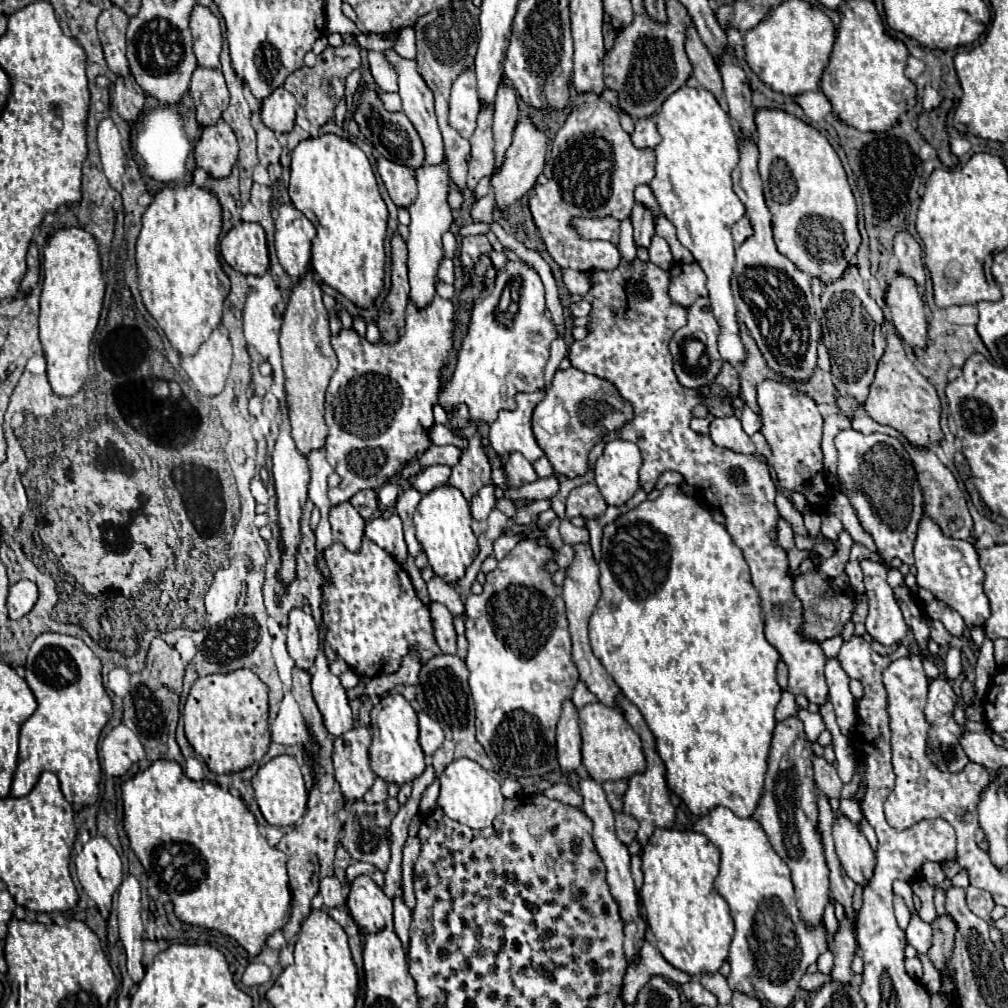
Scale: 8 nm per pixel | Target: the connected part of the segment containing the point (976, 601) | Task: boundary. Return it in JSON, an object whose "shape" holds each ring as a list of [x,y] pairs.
{"shape":[[[925,514],[915,542],[915,568],[919,588],[929,590],[937,600],[955,608],[969,630],[983,626],[989,618],[989,600],[983,592],[983,570],[979,566],[979,556],[971,542],[947,538]]]}

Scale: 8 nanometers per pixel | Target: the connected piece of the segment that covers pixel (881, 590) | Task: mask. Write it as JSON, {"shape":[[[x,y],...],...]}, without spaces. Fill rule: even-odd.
{"shape":[[[861,562],[865,574],[865,594],[869,598],[869,614],[865,620],[867,634],[883,646],[895,646],[907,636],[907,624],[887,584],[887,568],[881,562]]]}

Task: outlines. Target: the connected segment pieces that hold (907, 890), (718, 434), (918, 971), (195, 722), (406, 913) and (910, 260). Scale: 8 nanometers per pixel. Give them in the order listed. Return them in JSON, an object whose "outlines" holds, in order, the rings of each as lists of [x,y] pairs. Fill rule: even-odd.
{"outlines":[[[[900,880],[893,882],[893,892],[899,894],[899,896],[903,896],[905,904],[907,904],[911,910],[915,910],[915,908],[913,908],[913,900],[911,900],[911,898],[913,898],[913,890],[911,890],[909,883]]],[[[735,416],[715,418],[709,426],[709,432],[711,432],[711,440],[721,448],[729,448],[741,454],[755,454],[755,446],[751,438],[745,434],[741,422]]],[[[907,958],[905,970],[907,970],[909,976],[913,976],[913,980],[921,980],[921,976],[923,976],[923,966],[921,966],[919,958]]],[[[249,668],[195,680],[183,708],[185,736],[211,772],[233,774],[263,760],[271,744],[267,692],[267,686]]],[[[395,896],[393,898],[393,906],[395,906],[395,932],[401,938],[405,950],[409,948],[409,924],[411,924],[411,910],[405,904],[403,896]]],[[[909,232],[895,236],[895,256],[901,262],[901,274],[915,280],[921,294],[925,294],[925,268],[921,262],[921,248]]]]}

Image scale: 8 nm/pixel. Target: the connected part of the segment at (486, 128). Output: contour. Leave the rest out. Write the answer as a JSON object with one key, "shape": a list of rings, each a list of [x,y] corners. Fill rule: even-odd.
{"shape":[[[483,108],[479,112],[477,128],[469,138],[471,144],[469,178],[467,178],[469,190],[473,190],[481,178],[491,176],[495,172],[495,152],[493,152],[495,142],[493,142],[491,122],[493,122],[493,108]]]}

